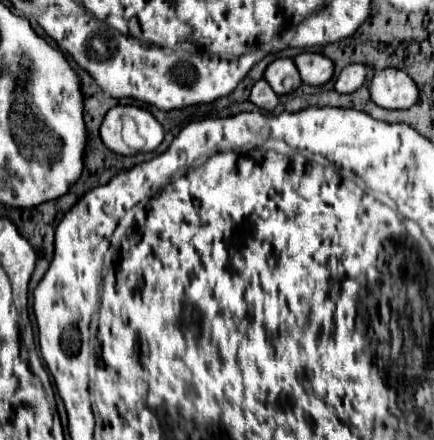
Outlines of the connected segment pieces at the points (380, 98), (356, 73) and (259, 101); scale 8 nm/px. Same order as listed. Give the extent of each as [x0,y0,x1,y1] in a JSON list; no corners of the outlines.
[[371,68,417,110],[335,64,365,94],[249,80,279,110]]

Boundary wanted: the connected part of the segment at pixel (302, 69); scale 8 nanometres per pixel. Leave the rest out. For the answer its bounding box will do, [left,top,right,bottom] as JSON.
[293,52,333,86]

